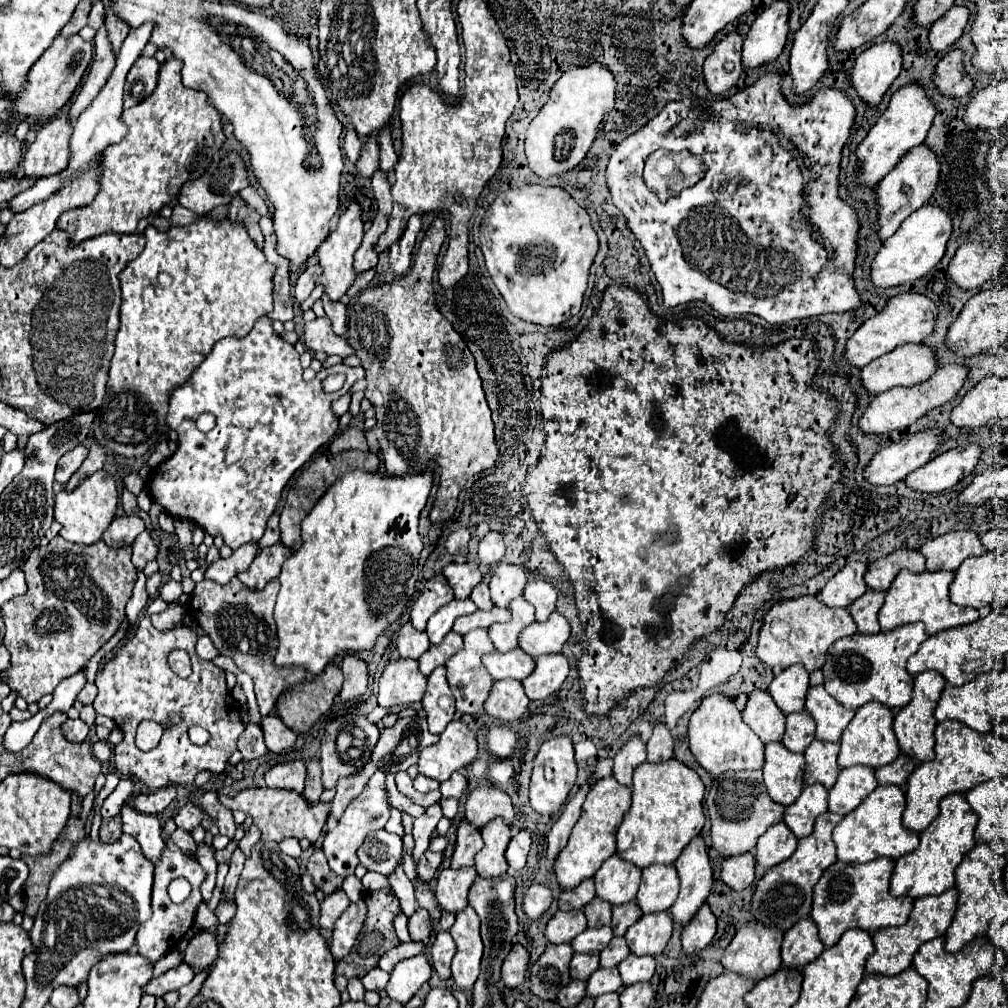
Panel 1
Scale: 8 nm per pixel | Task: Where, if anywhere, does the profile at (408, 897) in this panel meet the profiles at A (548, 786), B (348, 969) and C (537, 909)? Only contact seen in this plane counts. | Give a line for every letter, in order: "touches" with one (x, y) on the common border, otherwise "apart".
A: apart
B: touches (398, 899)
C: apart

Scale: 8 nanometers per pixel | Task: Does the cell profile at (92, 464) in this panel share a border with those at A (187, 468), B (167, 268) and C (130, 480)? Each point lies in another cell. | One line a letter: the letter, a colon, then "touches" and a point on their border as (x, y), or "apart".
A: apart
B: touches (101, 446)
C: apart

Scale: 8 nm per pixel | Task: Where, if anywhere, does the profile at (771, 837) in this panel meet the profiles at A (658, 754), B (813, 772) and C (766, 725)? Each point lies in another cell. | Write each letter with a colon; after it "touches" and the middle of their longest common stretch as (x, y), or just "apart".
A: apart
B: apart
C: apart

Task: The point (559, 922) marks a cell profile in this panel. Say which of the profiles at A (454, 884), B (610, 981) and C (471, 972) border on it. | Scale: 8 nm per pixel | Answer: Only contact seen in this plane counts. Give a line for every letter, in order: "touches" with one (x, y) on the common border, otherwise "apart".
A: apart
B: apart
C: apart

